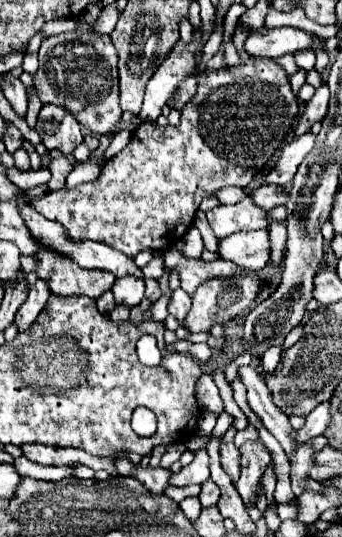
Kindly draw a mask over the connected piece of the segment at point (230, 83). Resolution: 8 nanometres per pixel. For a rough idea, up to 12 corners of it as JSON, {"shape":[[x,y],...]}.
{"shape":[[243,45],[177,127],[145,121],[95,181],[27,197],[71,237],[135,257],[247,187],[299,115]]}

